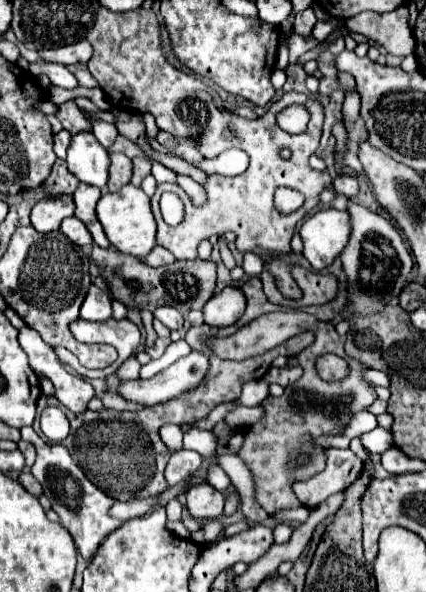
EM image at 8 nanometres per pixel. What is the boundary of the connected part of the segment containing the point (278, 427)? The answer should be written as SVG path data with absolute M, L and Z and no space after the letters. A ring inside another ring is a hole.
M321 323L319 329L315 331L319 335L319 339L315 339L315 343L311 347L307 347L305 351L299 353L299 363L303 367L303 375L297 383L293 383L291 387L285 389L285 393L281 397L267 397L263 401L265 405L265 419L251 425L245 431L245 443L239 451L239 457L249 465L251 473L255 475L255 491L257 491L257 501L259 505L267 511L267 515L275 515L281 509L297 509L301 507L301 503L297 503L297 497L293 495L291 485L295 481L305 481L309 477L313 477L317 471L321 471L321 467L325 467L325 457L323 457L323 449L315 447L311 443L313 437L319 435L341 435L343 429L347 427L349 419L357 413L367 409L375 399L375 391L373 385L367 383L361 377L361 365L351 359L351 357L343 357L343 339L337 335L333 323ZM325 353L335 353L339 357L343 357L347 361L349 373L345 379L341 381L323 381L317 375L315 369L315 361L319 355ZM299 457L307 457L307 465L295 465L295 459Z

